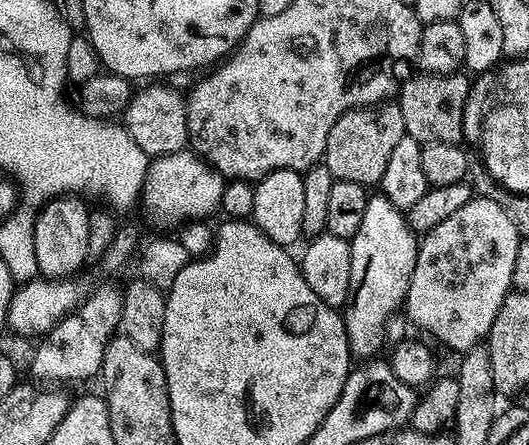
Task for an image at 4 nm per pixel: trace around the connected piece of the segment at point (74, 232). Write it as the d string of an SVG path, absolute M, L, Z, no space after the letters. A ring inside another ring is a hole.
M68 193L44 202L38 208L34 216L35 228L33 229L33 253L37 257L37 269L39 275L44 279L63 279L74 276L74 271L79 270L83 262L89 259L89 207L82 203L80 196L75 193Z

